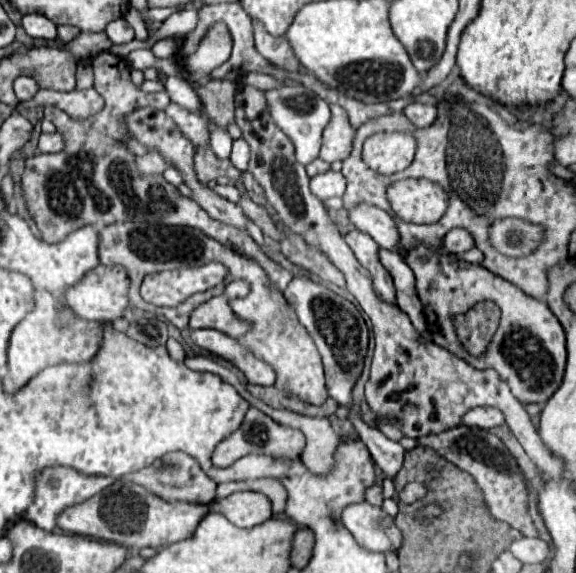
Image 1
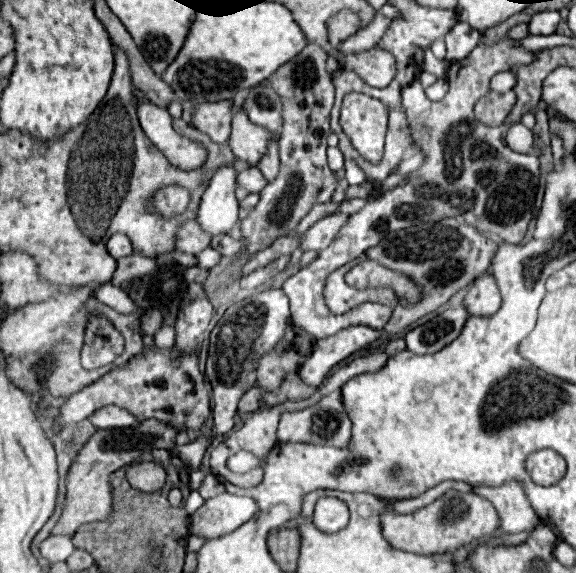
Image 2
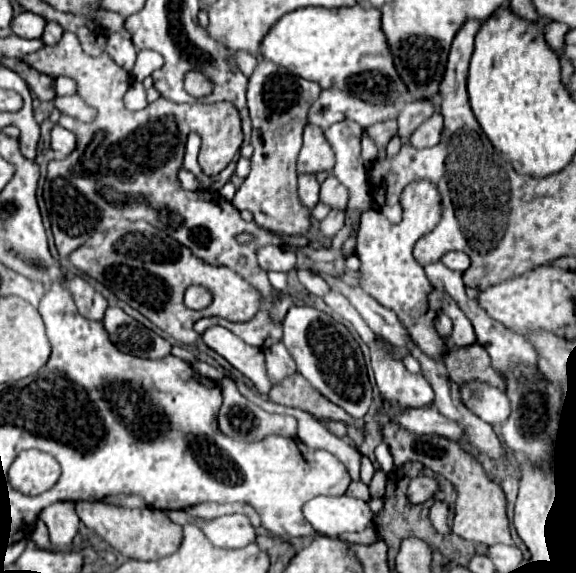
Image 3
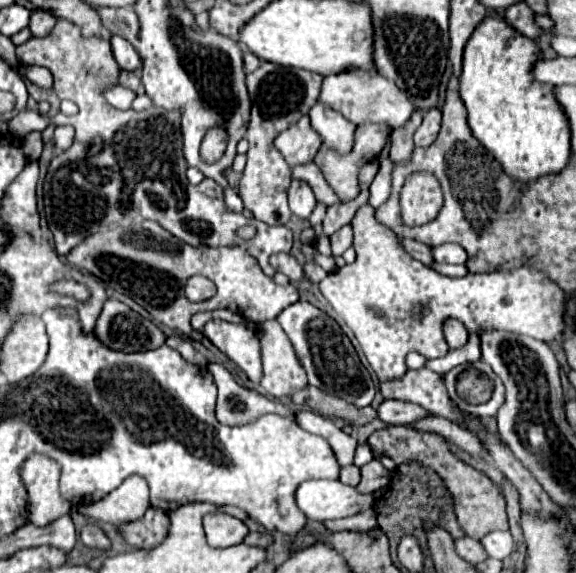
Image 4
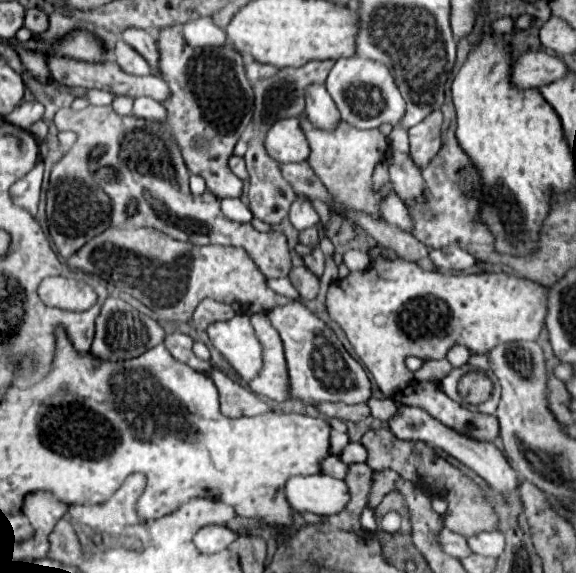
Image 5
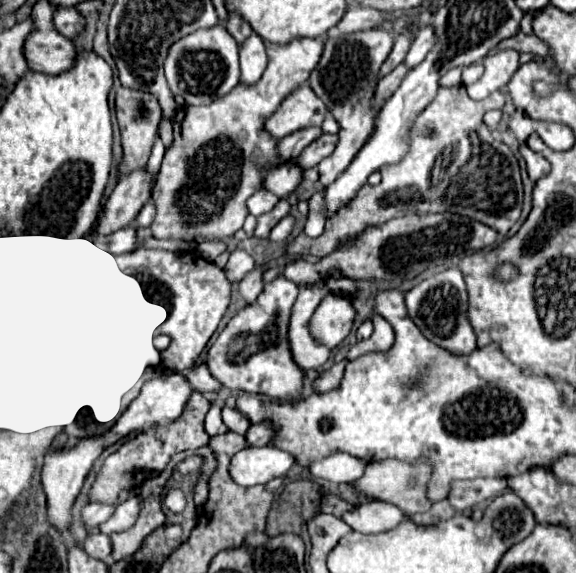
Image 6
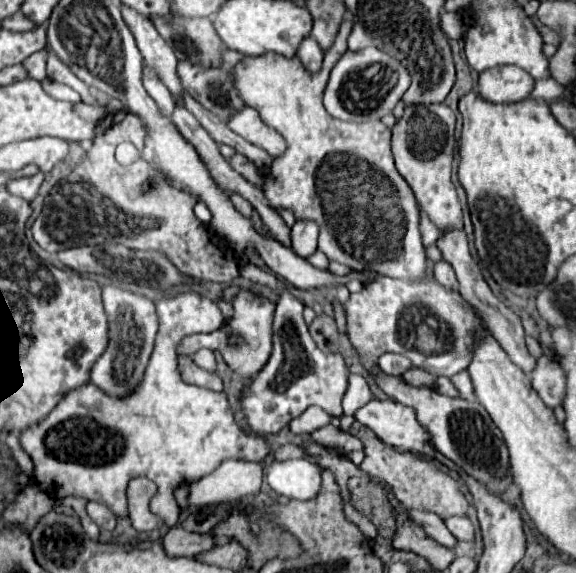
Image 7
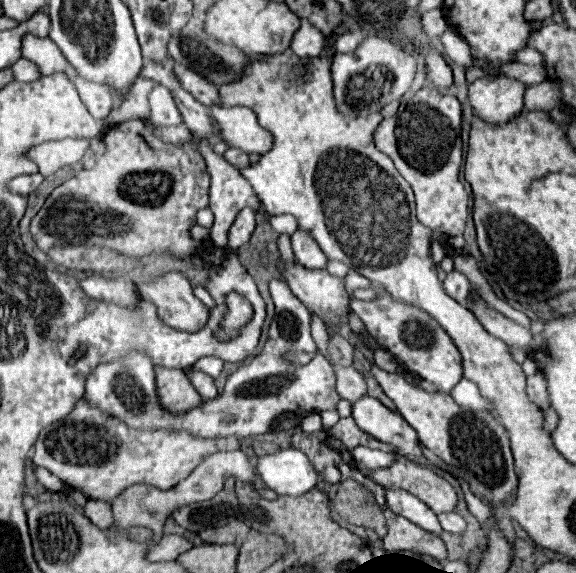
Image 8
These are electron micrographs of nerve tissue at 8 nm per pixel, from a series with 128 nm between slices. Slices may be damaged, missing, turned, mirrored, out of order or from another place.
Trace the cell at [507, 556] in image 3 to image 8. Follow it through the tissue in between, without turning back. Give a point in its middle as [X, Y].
[451, 523]

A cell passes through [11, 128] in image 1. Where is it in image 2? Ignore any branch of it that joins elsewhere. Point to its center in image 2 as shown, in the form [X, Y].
[496, 192]

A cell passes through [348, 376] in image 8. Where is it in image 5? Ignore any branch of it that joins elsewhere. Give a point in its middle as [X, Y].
[382, 409]

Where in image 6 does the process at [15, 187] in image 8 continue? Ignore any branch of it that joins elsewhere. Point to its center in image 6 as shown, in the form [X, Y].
[537, 166]

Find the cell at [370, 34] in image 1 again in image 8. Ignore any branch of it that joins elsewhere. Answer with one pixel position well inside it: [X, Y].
[254, 26]

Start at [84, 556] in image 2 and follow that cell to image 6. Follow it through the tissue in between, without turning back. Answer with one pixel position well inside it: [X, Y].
[124, 517]

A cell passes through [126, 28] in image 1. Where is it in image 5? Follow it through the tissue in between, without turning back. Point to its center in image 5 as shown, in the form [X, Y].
[132, 63]

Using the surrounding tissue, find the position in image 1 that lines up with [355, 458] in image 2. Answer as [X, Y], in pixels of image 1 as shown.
[220, 458]

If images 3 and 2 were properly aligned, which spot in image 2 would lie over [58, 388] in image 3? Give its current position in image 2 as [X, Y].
[517, 383]

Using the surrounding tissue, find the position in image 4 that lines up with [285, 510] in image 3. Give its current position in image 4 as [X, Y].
[287, 502]

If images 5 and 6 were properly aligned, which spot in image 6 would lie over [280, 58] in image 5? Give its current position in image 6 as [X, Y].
[285, 35]

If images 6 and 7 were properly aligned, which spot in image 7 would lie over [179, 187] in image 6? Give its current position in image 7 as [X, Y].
[387, 209]

